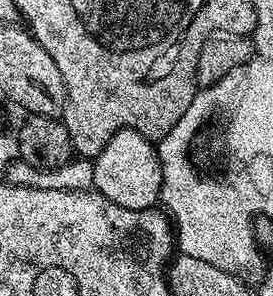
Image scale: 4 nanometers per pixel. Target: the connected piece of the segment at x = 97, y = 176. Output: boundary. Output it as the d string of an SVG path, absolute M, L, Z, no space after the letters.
M120 130L107 140L103 152L92 159L93 186L98 194L107 196L119 208L151 210L162 197L161 166L158 147L134 130Z

